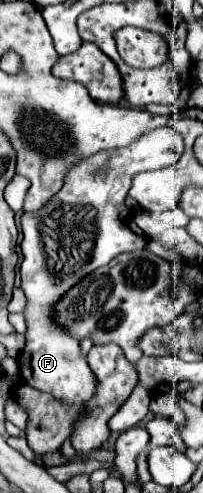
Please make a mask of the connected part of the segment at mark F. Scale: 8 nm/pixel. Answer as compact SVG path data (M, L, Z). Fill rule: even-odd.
M154 128L124 148L102 150L76 162L64 174L62 190L52 196L44 208L22 216L24 240L20 248L24 260L20 266L20 278L22 290L28 298L24 310L28 332L26 348L18 356L18 366L26 384L50 392L64 402L90 400L96 382L86 364L86 356L80 352L80 342L66 336L66 332L54 324L50 318L50 306L64 296L64 290L72 288L72 284L82 280L88 272L108 264L122 252L134 252L146 246L146 234L136 226L132 210L124 206L132 176L144 170L166 168L174 164L182 152L184 142L174 128ZM98 168L108 170L108 174L94 174Z

